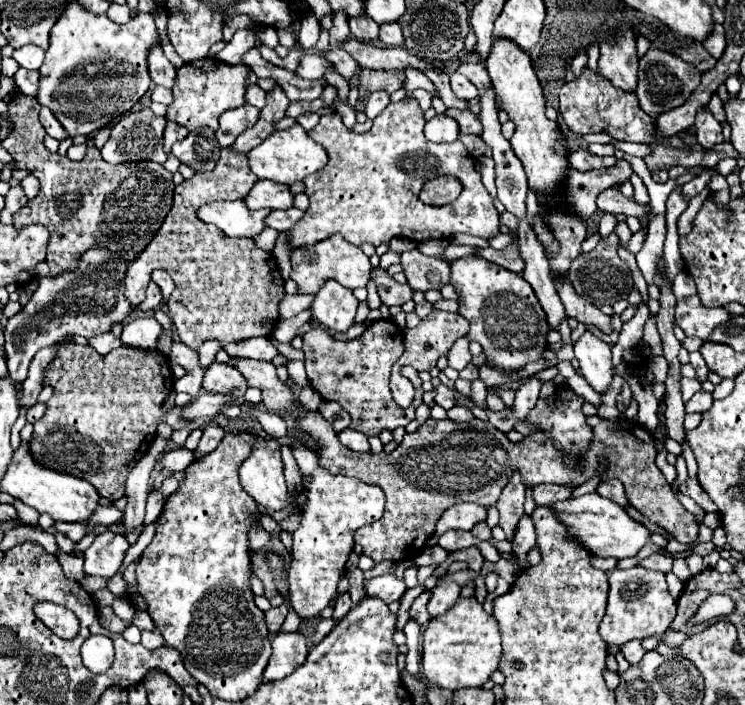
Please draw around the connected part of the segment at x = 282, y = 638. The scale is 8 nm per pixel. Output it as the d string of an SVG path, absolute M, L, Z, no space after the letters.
M277 632L271 642L273 654L265 668L265 680L281 680L301 666L309 654L307 640L299 632Z

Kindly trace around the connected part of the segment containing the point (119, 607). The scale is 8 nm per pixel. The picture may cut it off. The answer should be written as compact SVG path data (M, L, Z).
M115 598L115 602L111 604L111 608L115 610L115 614L121 618L121 620L133 620L133 606L125 600L125 598Z

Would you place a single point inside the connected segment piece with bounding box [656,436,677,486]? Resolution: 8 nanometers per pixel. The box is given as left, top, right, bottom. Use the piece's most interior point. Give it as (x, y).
(669, 471)

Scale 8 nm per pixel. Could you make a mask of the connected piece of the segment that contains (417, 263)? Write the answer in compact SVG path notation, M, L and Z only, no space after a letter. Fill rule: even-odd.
M419 250L403 252L401 266L409 286L421 292L431 288L441 290L445 284L449 284L449 262L433 256L423 256Z

